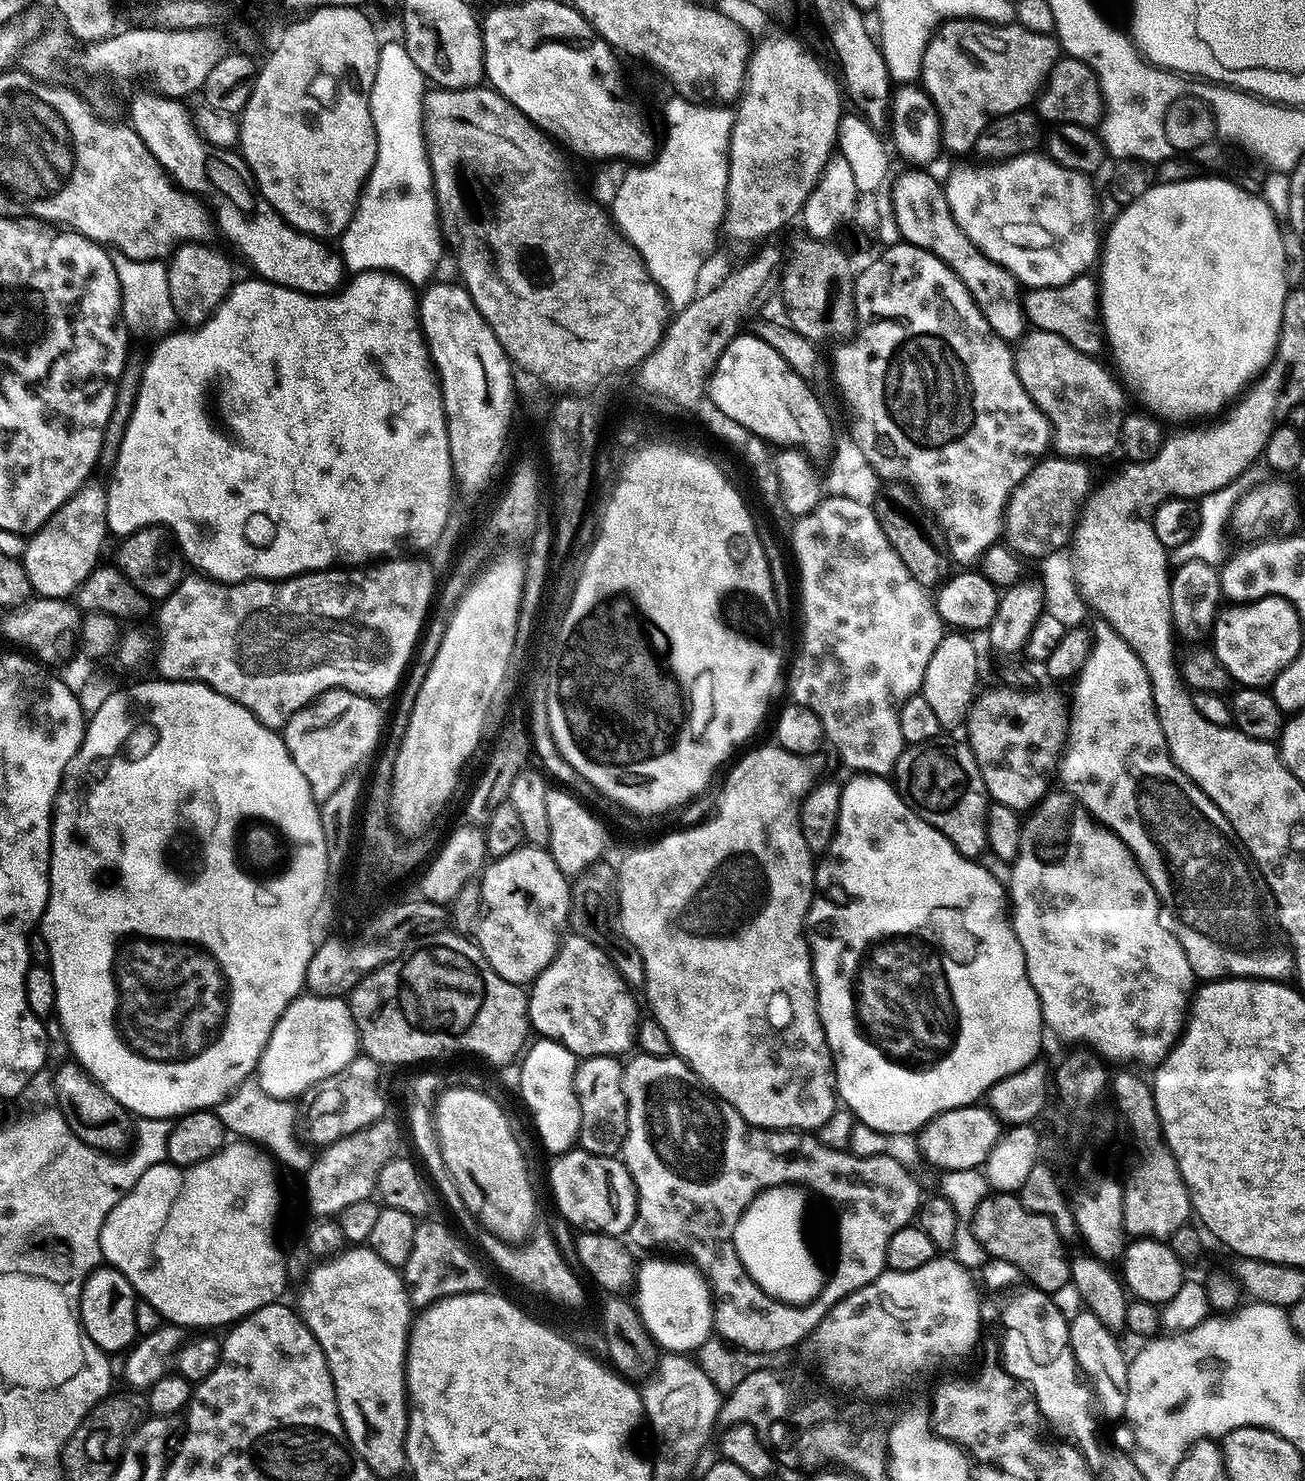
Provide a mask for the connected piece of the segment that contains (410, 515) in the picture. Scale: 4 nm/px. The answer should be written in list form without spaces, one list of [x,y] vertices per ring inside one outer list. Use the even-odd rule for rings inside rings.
[[[369,270],[357,272],[343,285],[342,291],[326,296],[307,296],[304,292],[290,290],[286,286],[272,284],[269,280],[251,278],[233,283],[228,297],[216,308],[216,313],[203,324],[191,330],[173,330],[167,336],[161,336],[155,341],[156,349],[148,356],[148,361],[142,364],[140,373],[140,389],[136,395],[134,406],[128,425],[122,438],[122,450],[118,450],[118,466],[114,466],[110,473],[112,481],[106,484],[108,501],[106,502],[106,522],[108,531],[113,537],[123,538],[140,528],[149,526],[163,526],[174,537],[180,549],[180,555],[189,565],[192,564],[197,573],[207,579],[219,580],[222,584],[241,584],[243,580],[286,580],[289,576],[302,576],[306,572],[331,570],[337,566],[364,566],[377,558],[392,558],[397,554],[404,554],[407,548],[431,549],[437,538],[442,534],[446,524],[447,512],[450,510],[454,491],[454,477],[452,475],[452,459],[448,445],[448,423],[444,417],[444,403],[440,393],[440,381],[436,379],[431,360],[428,359],[428,348],[424,345],[424,335],[420,330],[418,315],[418,296],[405,281],[388,272]],[[216,387],[216,400],[220,403],[220,416],[228,428],[219,428],[212,421],[212,412],[208,409],[208,388]]]

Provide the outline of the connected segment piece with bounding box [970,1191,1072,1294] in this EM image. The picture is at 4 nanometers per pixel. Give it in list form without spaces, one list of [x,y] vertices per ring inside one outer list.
[[[997,1191],[987,1195],[977,1209],[974,1210],[970,1231],[974,1238],[977,1239],[977,1242],[984,1247],[991,1259],[1005,1260],[1008,1263],[1012,1263],[1020,1271],[1021,1277],[1025,1281],[1028,1279],[1027,1283],[1031,1287],[1053,1294],[1071,1281],[1072,1266],[1070,1256],[1069,1253],[1064,1253],[1066,1244],[1058,1234],[1056,1221],[1044,1216],[1042,1213],[1034,1213],[1034,1211],[1028,1210],[1019,1195]]]

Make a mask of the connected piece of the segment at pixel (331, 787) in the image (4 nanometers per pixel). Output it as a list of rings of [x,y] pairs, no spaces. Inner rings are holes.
[[[331,688],[284,723],[282,735],[286,750],[290,750],[294,766],[298,766],[306,782],[310,782],[317,802],[330,798],[334,790],[357,771],[356,767],[381,747],[386,716],[376,704],[379,703],[373,697],[362,692]]]

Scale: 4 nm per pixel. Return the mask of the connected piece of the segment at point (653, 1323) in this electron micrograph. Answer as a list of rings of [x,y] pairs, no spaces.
[[[672,1258],[676,1260],[644,1260],[639,1261],[638,1267],[634,1272],[634,1289],[636,1288],[636,1296],[634,1295],[634,1303],[636,1305],[636,1310],[640,1315],[642,1322],[646,1330],[652,1335],[653,1342],[656,1343],[665,1353],[678,1352],[681,1354],[692,1354],[695,1353],[707,1340],[713,1335],[714,1332],[714,1295],[712,1291],[712,1286],[709,1284],[708,1277],[700,1271],[699,1267],[695,1263],[685,1262],[680,1258]]]

